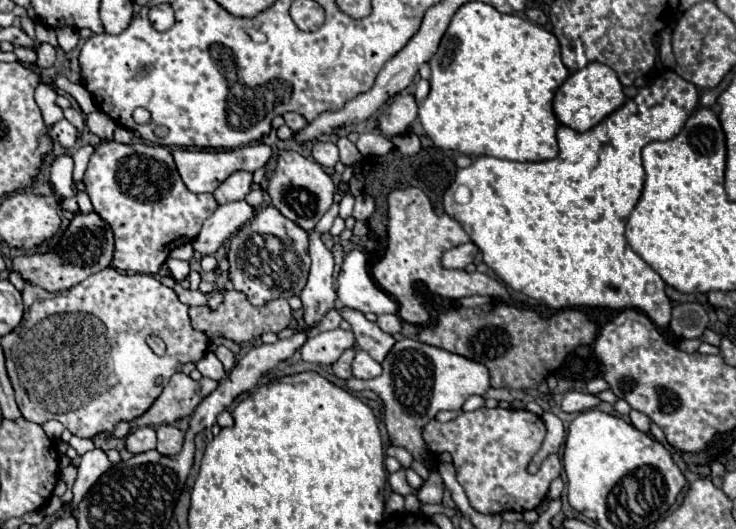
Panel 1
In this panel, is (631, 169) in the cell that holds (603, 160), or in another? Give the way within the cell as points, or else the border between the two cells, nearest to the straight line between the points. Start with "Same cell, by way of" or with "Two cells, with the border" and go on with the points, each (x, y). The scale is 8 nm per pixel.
Same cell, by way of (619, 159)

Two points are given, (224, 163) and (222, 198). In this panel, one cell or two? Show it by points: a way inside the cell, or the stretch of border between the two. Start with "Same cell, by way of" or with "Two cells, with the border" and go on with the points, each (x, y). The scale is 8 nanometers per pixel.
Two cells, with the border (213, 193), (219, 187), (219, 184), (222, 184), (229, 176), (231, 176), (231, 174), (233, 174), (233, 172), (244, 170), (245, 172), (252, 173)

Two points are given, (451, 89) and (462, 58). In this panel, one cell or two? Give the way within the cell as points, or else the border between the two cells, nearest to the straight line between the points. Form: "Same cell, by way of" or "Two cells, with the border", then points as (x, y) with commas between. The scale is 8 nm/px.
Same cell, by way of (464, 71)

